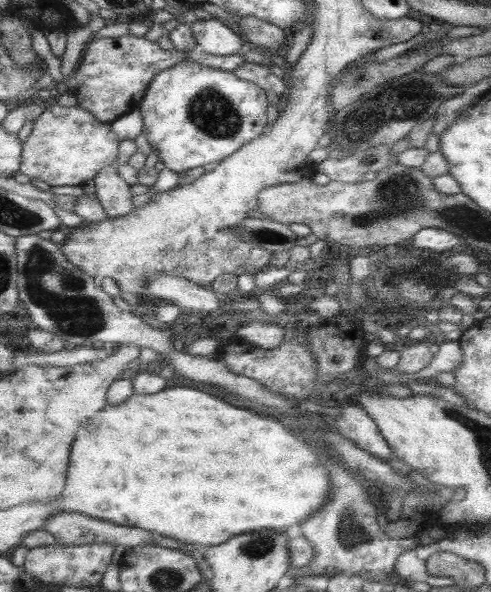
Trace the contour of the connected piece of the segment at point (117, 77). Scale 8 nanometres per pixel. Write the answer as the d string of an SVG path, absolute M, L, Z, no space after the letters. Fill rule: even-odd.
M119 36L119 38L101 38L90 40L81 55L81 62L77 65L71 76L68 78L74 89L74 97L77 106L91 113L99 122L110 123L121 115L127 114L138 108L145 87L149 84L150 78L161 70L169 68L184 60L185 52L178 50L161 50L156 42L149 42L141 36Z

